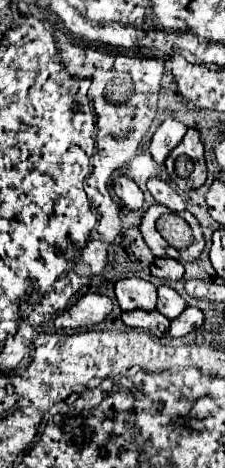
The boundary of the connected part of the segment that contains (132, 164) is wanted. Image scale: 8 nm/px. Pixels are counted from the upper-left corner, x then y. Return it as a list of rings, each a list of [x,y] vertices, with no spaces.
[[[155,112],[155,118],[153,118],[153,122],[151,122],[147,134],[143,136],[143,140],[141,140],[141,144],[139,144],[135,156],[133,156],[127,164],[123,164],[121,168],[113,170],[111,176],[125,175],[130,177],[144,191],[144,194],[148,191],[146,189],[146,183],[151,177],[159,177],[167,183],[170,183],[171,179],[164,164],[159,165],[156,163],[149,152],[149,144],[152,136],[163,121],[164,120],[157,122],[157,112]]]

